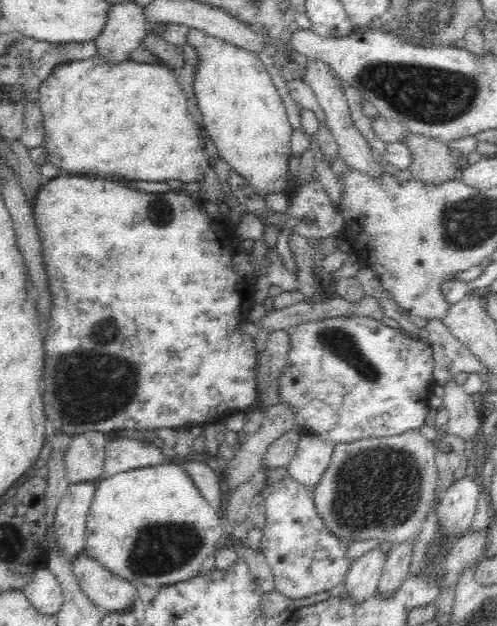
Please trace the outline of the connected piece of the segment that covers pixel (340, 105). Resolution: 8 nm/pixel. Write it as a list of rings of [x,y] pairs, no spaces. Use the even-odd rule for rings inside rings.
[[[306,58],[304,65],[305,71],[303,71],[303,75],[299,77],[299,80],[304,81],[313,89],[319,105],[323,108],[326,115],[326,127],[333,134],[334,140],[338,144],[339,159],[344,160],[352,169],[361,171],[361,174],[365,174],[365,176],[369,176],[369,178],[379,178],[383,176],[385,166],[374,164],[373,155],[371,154],[373,149],[367,144],[367,140],[363,138],[361,132],[359,132],[351,120],[349,105],[339,85],[341,81],[339,81],[339,77],[338,79],[334,78],[337,76],[337,73],[325,62],[317,60],[316,58]]]

